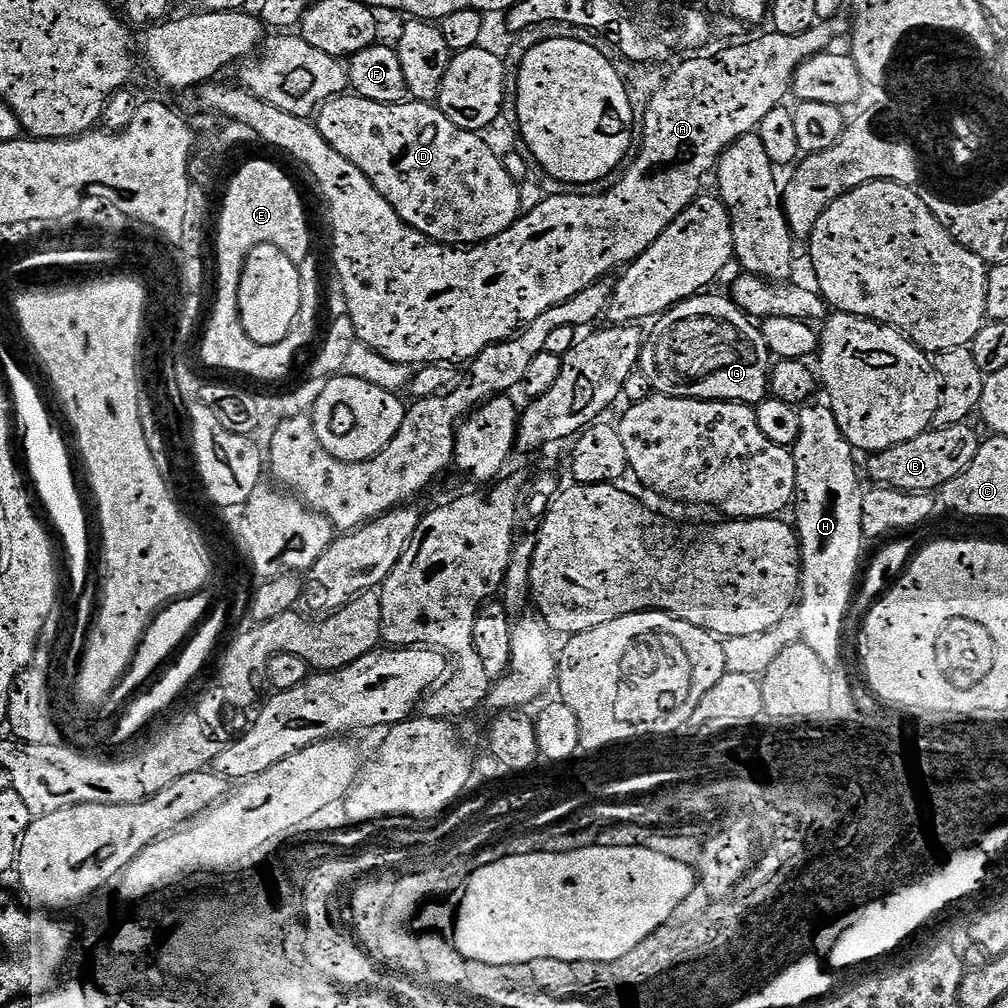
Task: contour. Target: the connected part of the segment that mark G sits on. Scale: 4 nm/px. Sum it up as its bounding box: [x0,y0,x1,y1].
[638,294,770,406]

